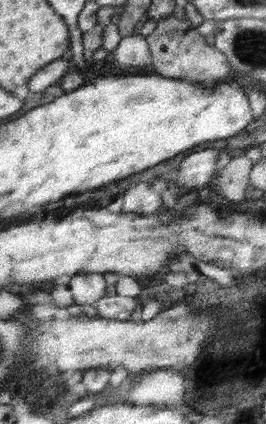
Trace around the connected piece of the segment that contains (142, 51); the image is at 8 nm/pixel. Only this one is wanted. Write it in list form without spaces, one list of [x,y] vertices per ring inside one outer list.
[[[144,34],[123,38],[114,54],[114,59],[119,61],[122,68],[140,68],[142,70],[142,68],[148,68],[150,64],[153,64],[153,52],[149,40]]]

